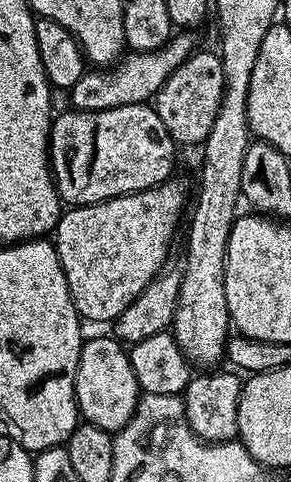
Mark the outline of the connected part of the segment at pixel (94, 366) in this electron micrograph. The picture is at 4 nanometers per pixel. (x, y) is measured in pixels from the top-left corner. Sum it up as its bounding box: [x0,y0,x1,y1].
[76,334,141,434]

